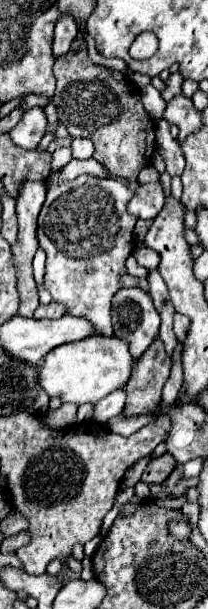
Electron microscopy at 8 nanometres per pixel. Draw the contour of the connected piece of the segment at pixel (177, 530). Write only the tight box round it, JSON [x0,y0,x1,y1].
[168,521,192,541]

